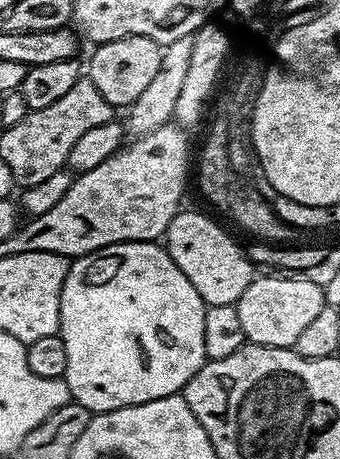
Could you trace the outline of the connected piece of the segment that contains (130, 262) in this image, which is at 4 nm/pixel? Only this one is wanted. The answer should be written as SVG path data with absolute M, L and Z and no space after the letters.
M126 242L75 257L62 286L58 333L62 342L66 342L66 370L62 379L68 383L72 400L99 414L183 393L190 378L206 362L205 311L205 302L190 278L178 270L167 247L159 243Z

